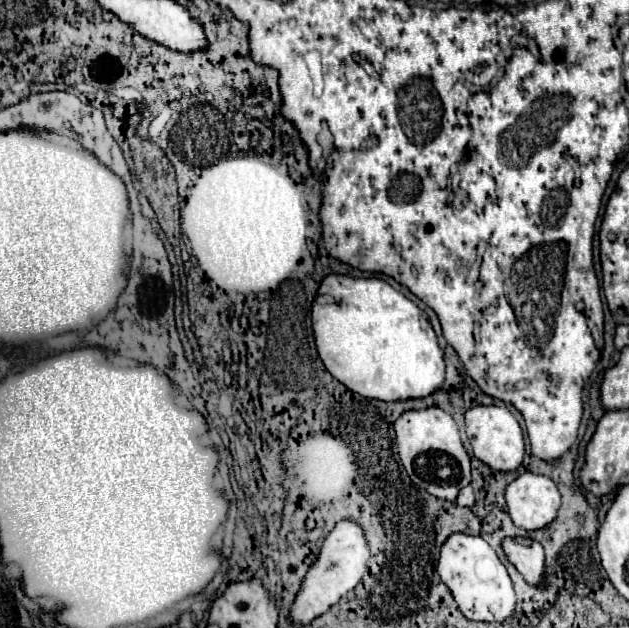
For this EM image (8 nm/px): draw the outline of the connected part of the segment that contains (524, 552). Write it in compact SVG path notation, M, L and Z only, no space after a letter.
M503 538L503 552L507 560L519 570L519 574L533 586L543 580L545 554L543 546L531 538Z

